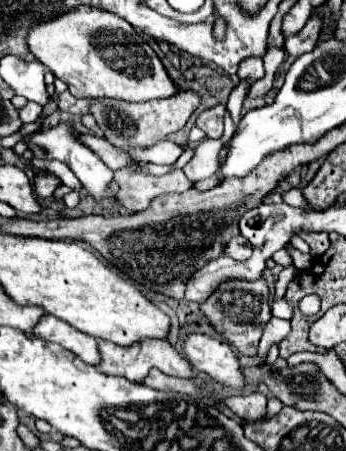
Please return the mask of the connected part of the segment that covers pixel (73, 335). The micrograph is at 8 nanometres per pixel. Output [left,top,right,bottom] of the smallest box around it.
[32,314,100,364]

